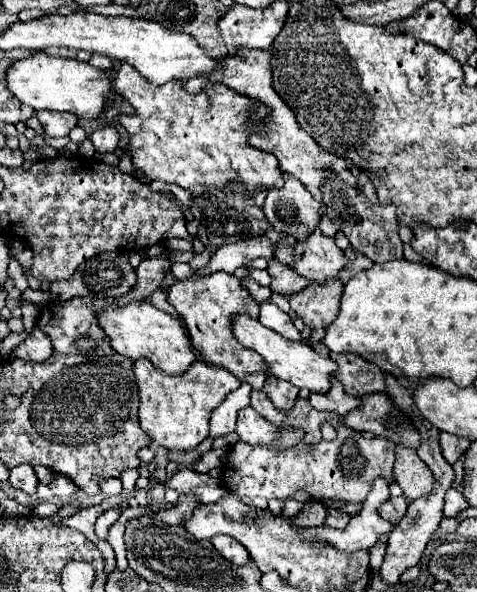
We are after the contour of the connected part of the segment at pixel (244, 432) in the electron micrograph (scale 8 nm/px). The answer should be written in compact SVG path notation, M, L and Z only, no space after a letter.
M251 406L239 410L237 434L243 442L265 448L293 448L305 440L305 430L295 426L275 426Z

